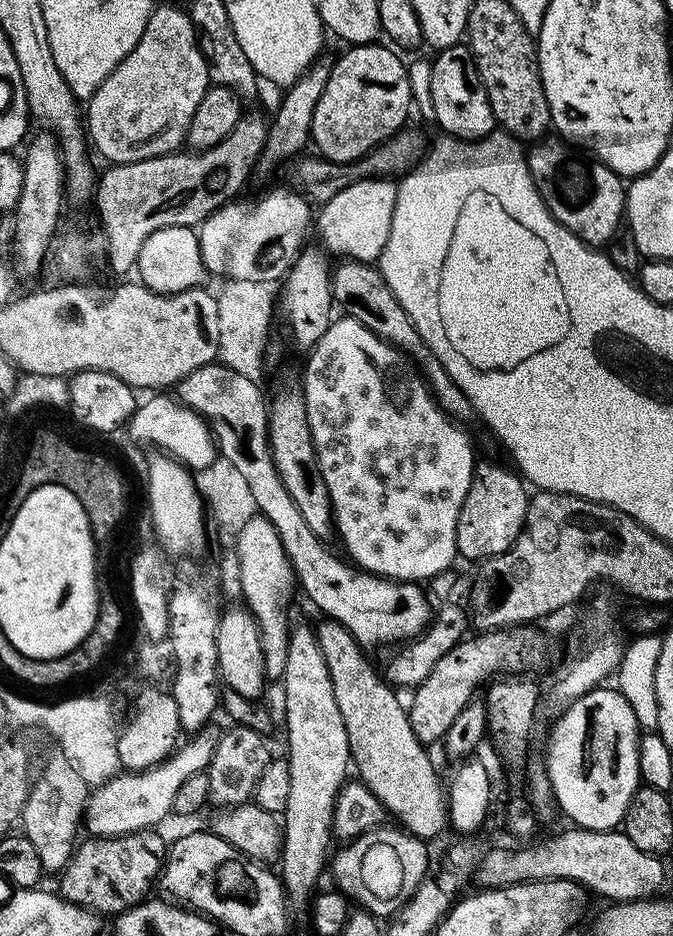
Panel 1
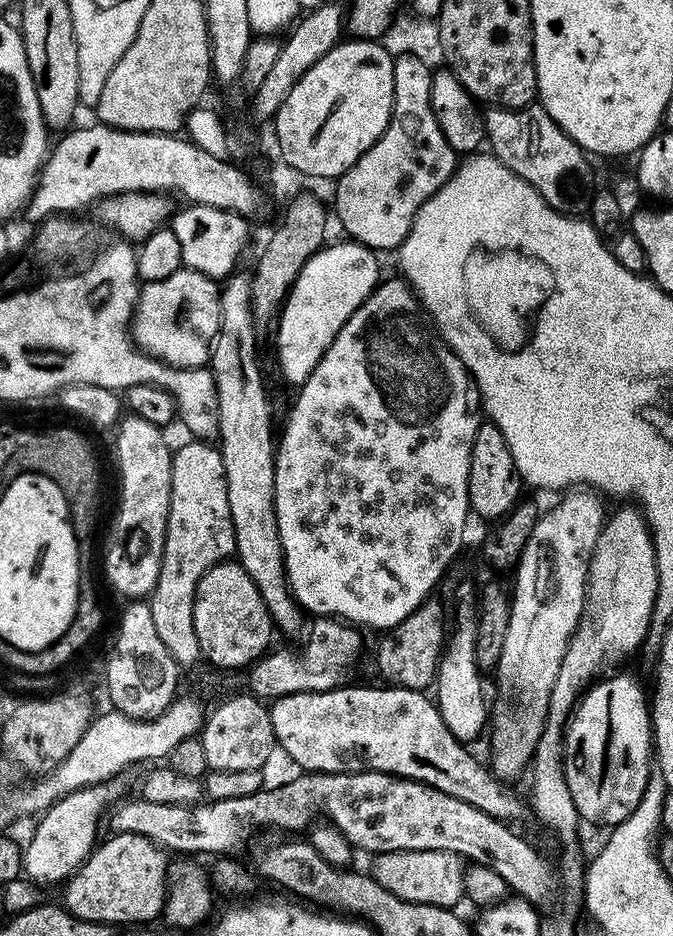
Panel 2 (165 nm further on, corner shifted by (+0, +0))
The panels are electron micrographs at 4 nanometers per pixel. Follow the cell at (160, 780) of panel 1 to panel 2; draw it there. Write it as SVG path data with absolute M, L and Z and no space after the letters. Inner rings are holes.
M110 780L78 789L53 803L53 805L45 810L39 817L39 820L41 820L37 824L32 838L29 840L28 844L25 843L23 852L21 853L23 858L23 875L30 880L31 883L36 883L41 886L49 886L48 884L58 881L58 883L61 883L70 877L72 873L80 867L81 862L88 857L97 843L98 835L96 836L96 832L98 830L100 814L104 810L106 812L107 808L112 803L121 799L121 792L122 786L118 783L118 780Z

